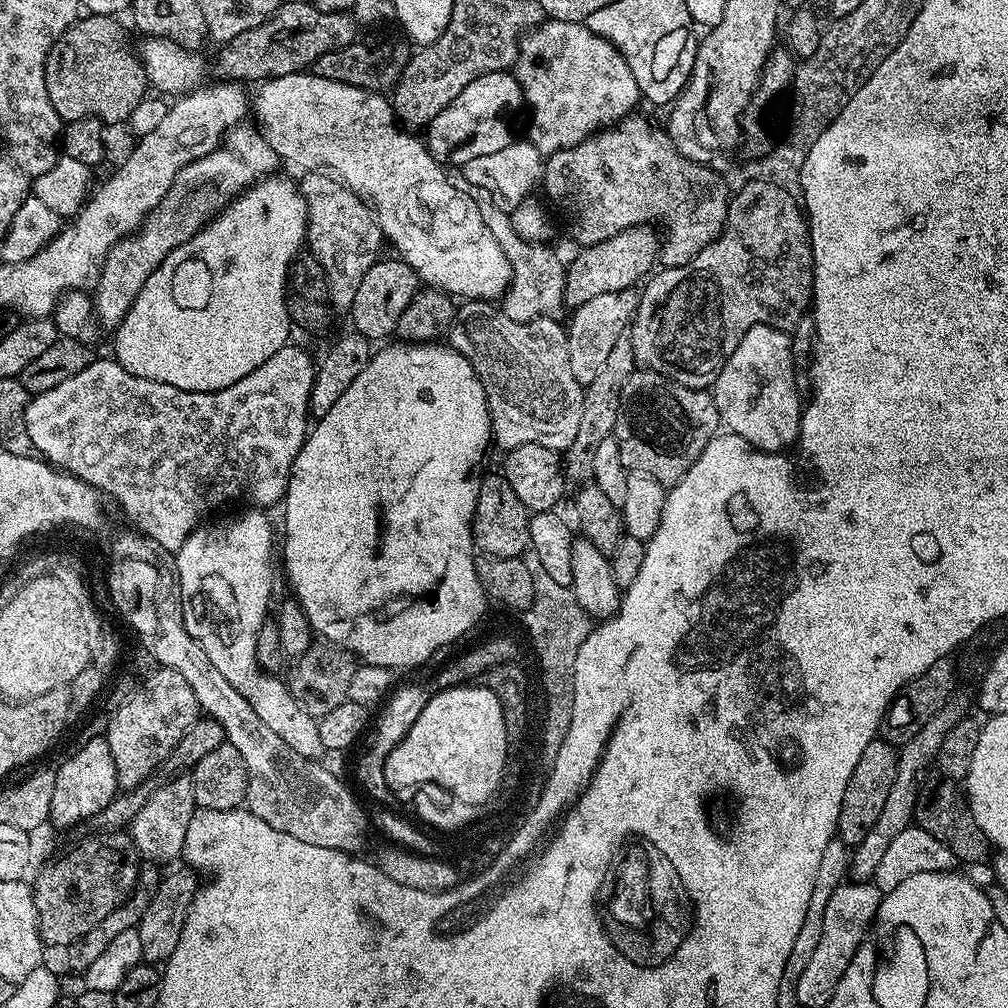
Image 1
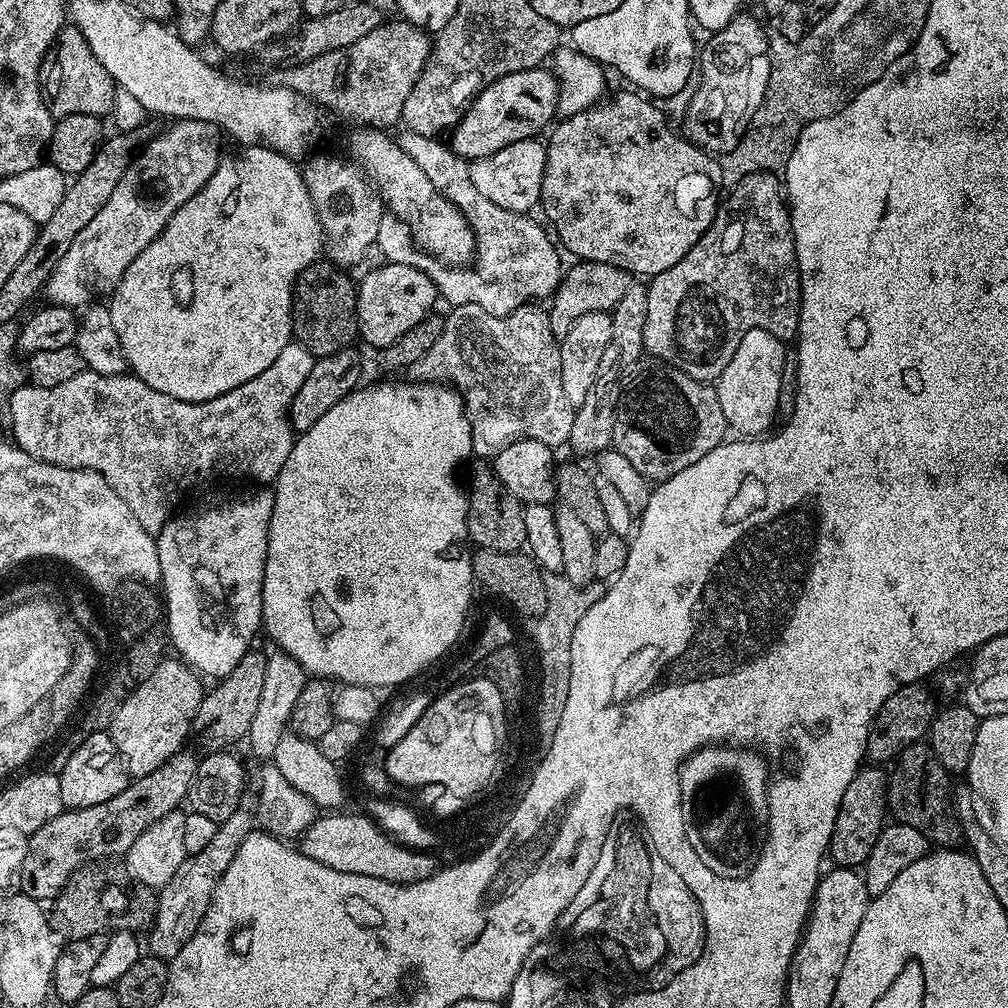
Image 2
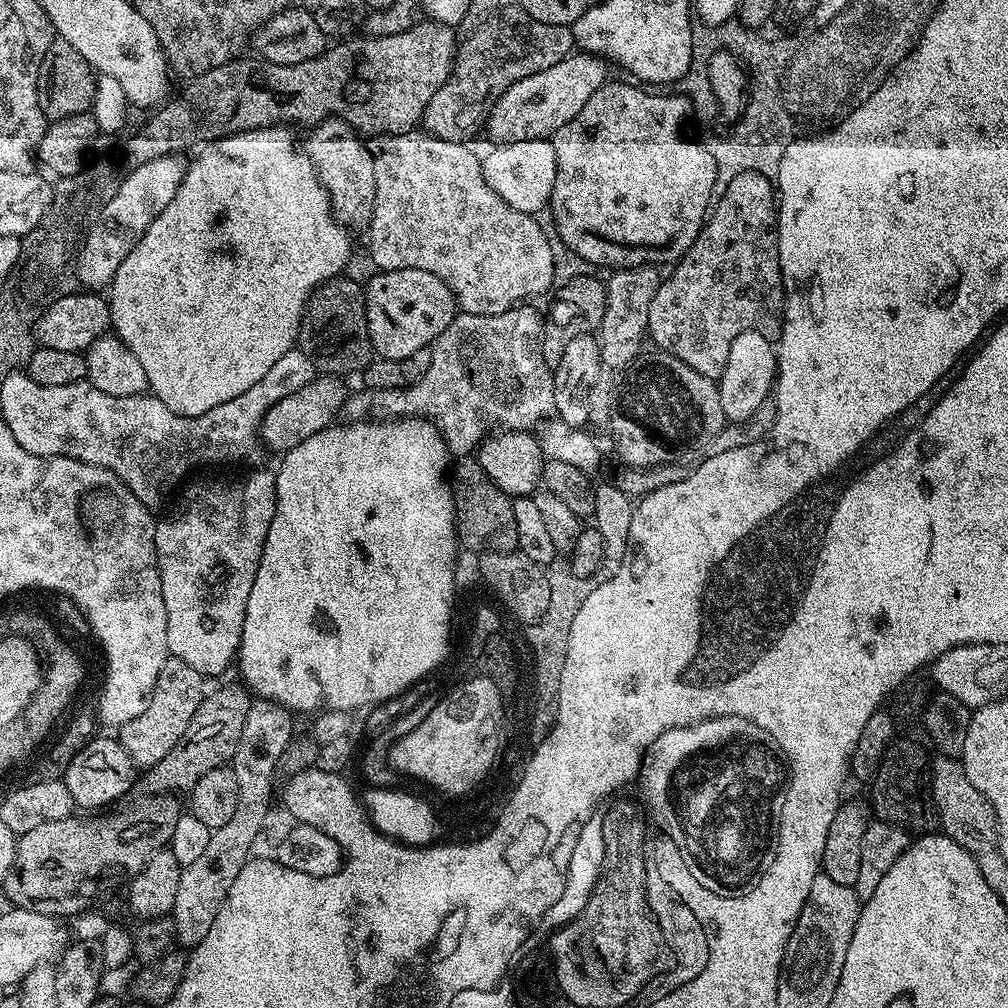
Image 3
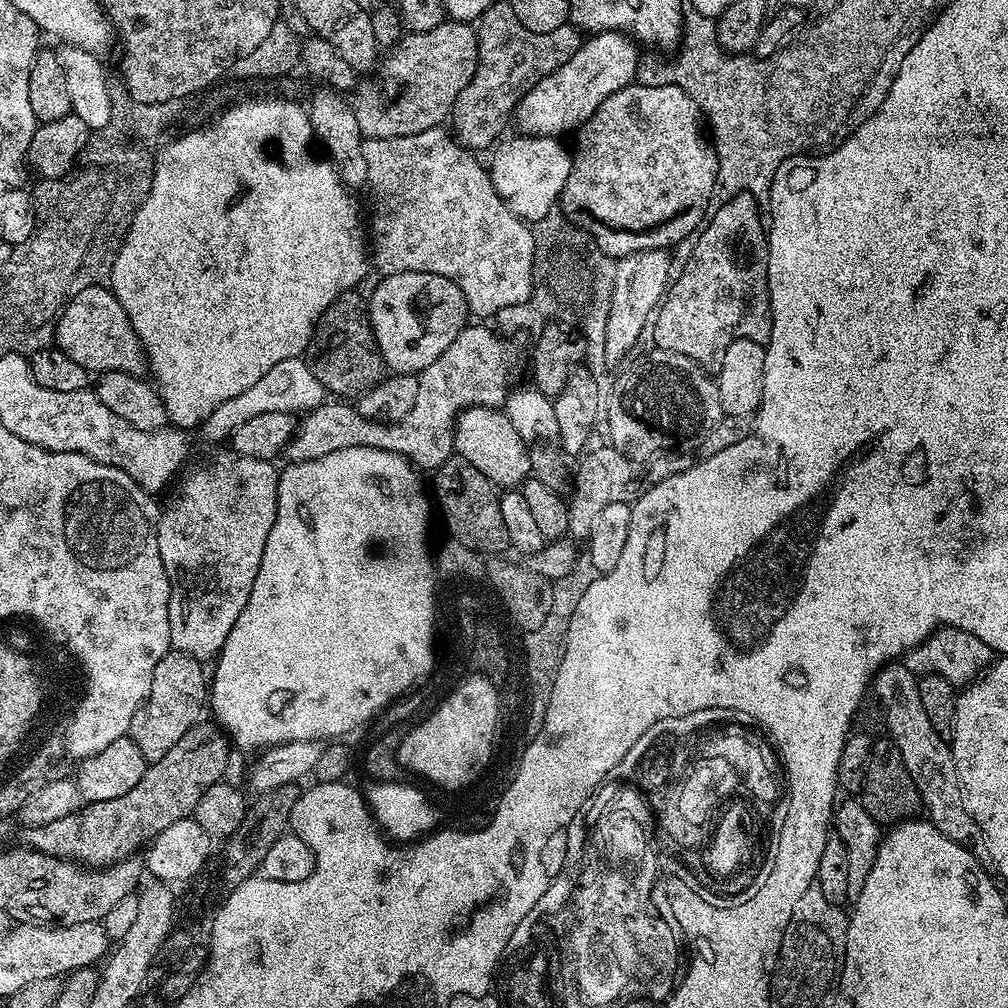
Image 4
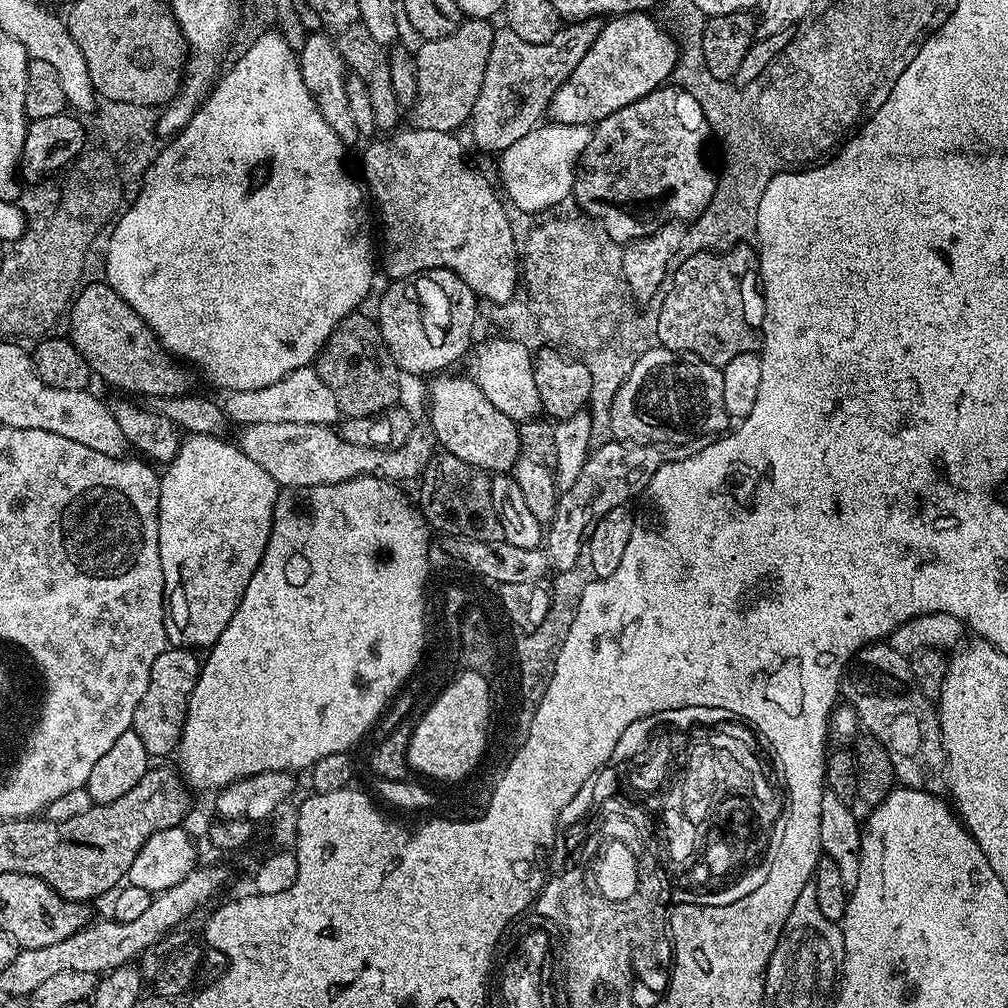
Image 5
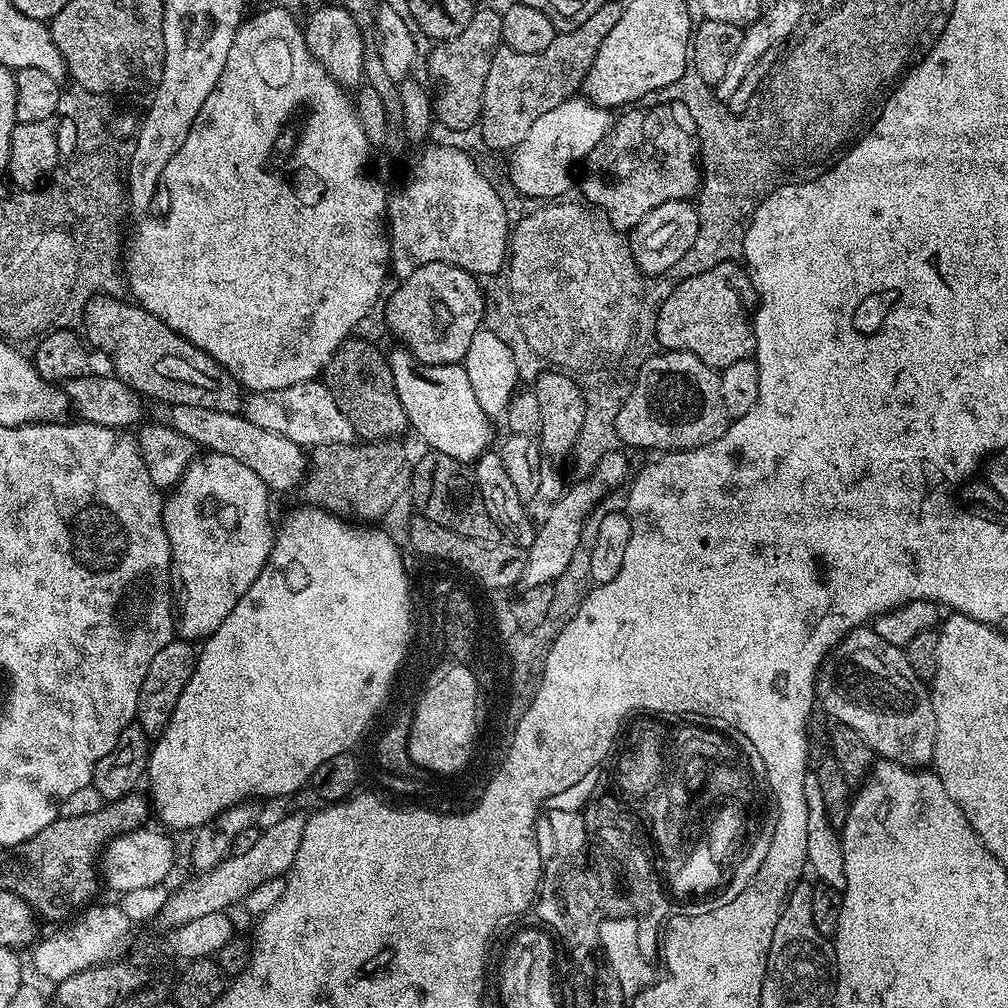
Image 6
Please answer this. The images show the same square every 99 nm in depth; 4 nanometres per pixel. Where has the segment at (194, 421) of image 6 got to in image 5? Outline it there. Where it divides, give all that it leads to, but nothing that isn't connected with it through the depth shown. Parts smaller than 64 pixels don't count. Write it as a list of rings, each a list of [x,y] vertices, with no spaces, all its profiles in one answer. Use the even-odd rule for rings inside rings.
[[[258,422],[246,424],[239,429],[238,447],[258,462],[270,478],[281,489],[309,488],[339,480],[350,480],[355,472],[383,470],[391,476],[411,476],[420,471],[420,465],[428,459],[429,438],[420,433],[411,439],[403,451],[385,456],[381,452],[361,451],[340,437],[339,431],[326,426],[316,426],[306,422]]]

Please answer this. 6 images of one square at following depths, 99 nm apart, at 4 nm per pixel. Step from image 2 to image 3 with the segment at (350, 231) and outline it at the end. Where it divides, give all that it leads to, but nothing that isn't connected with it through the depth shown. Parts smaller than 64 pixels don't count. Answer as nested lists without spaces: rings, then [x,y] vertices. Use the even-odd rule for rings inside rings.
[[[324,120],[311,129],[308,141],[303,141],[304,153],[314,166],[314,174],[326,190],[332,214],[349,230],[363,229],[374,210],[374,158],[361,133],[344,120]]]

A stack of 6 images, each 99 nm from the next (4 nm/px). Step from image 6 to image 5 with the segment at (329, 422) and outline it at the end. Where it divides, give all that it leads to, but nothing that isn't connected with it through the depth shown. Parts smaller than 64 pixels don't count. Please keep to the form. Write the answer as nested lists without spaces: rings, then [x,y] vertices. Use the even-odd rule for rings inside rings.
[[[299,368],[286,374],[274,386],[262,386],[262,390],[238,390],[223,397],[222,411],[236,426],[258,422],[306,422],[315,424],[319,420],[331,420],[335,416],[335,405],[327,388],[320,384],[308,368]]]

